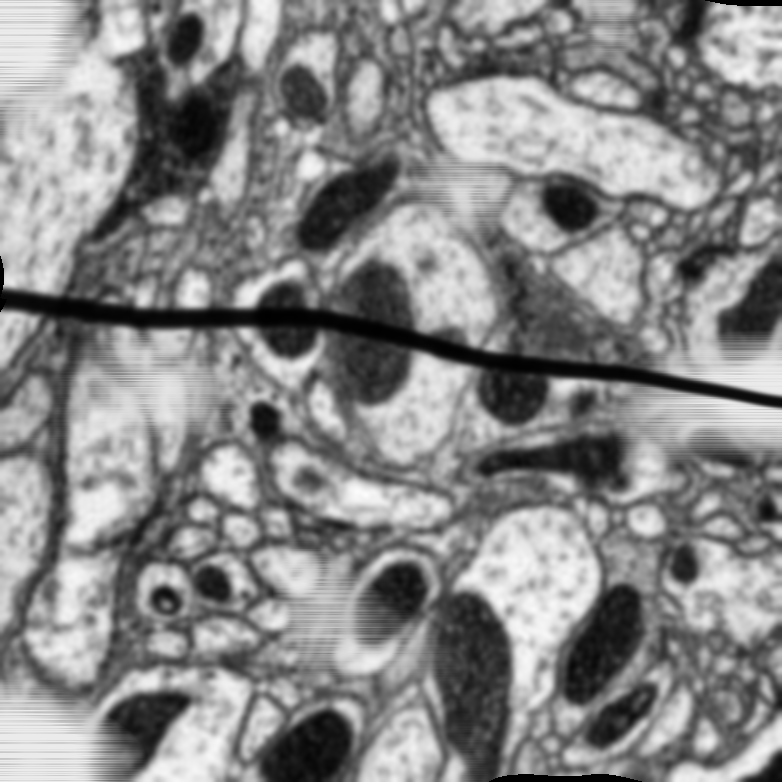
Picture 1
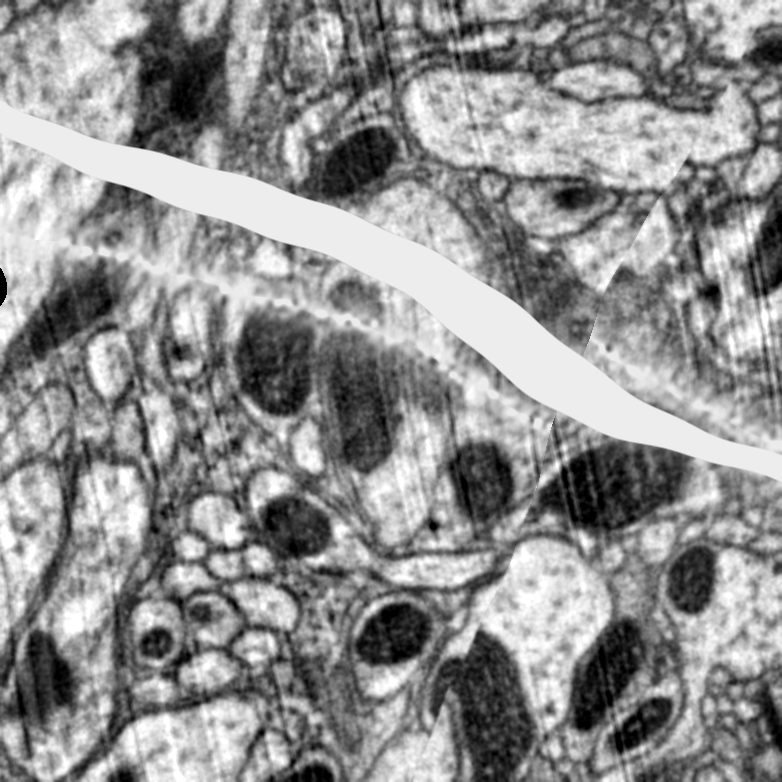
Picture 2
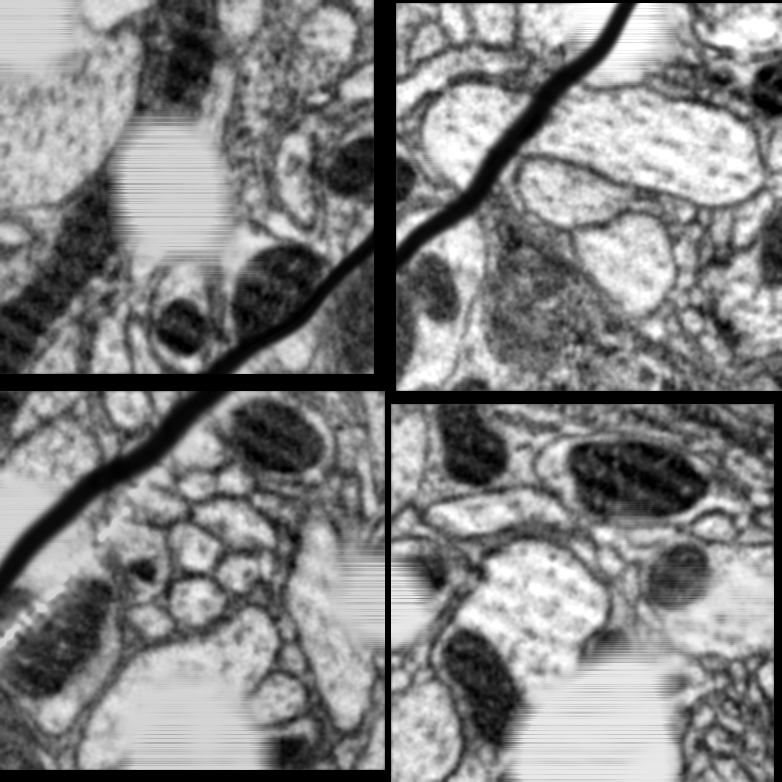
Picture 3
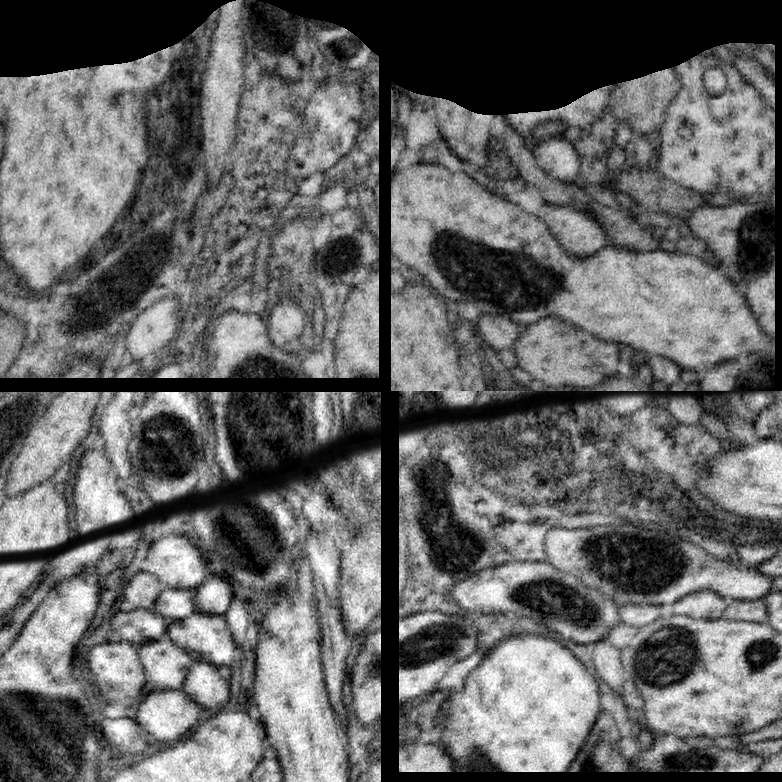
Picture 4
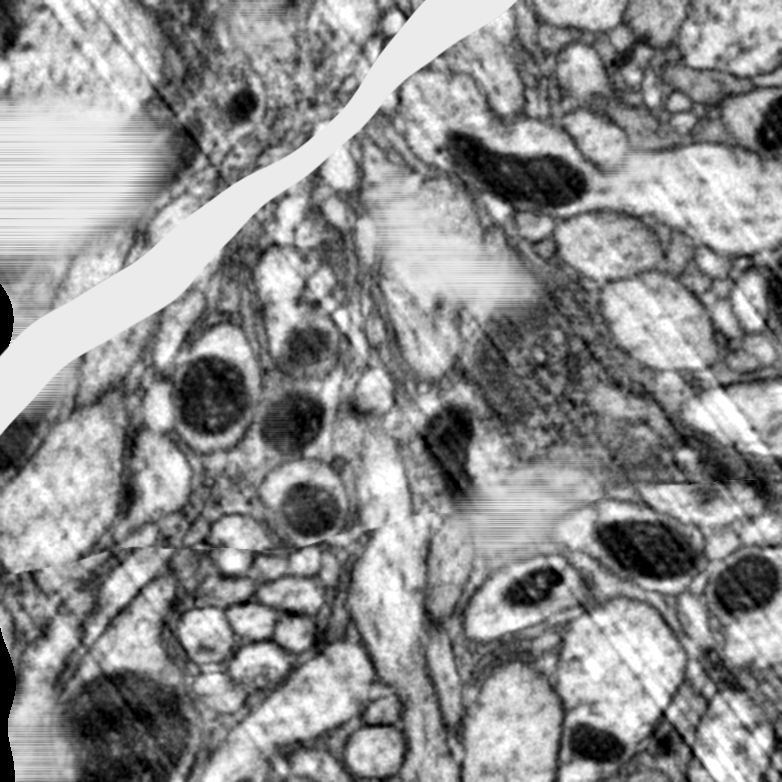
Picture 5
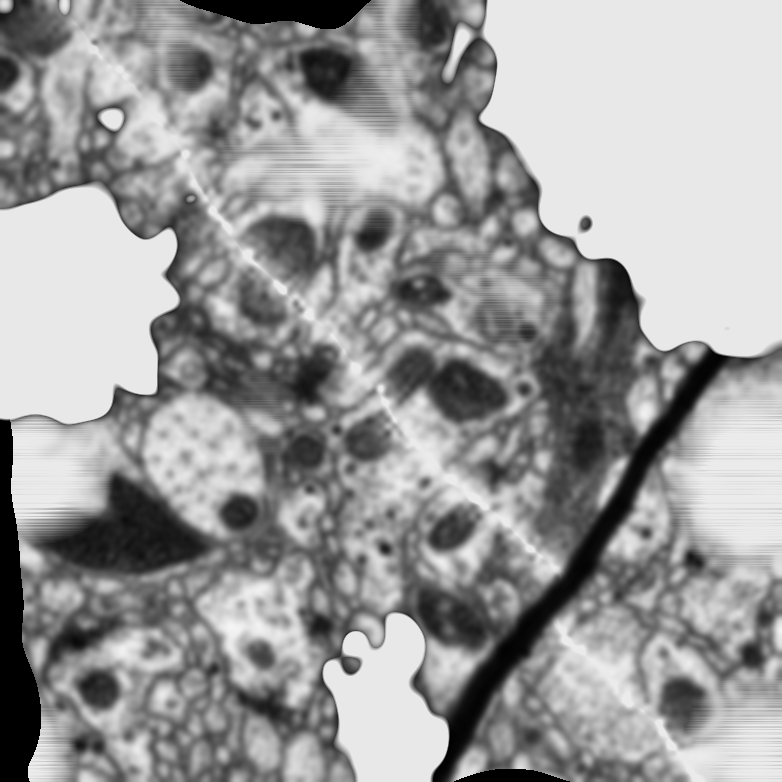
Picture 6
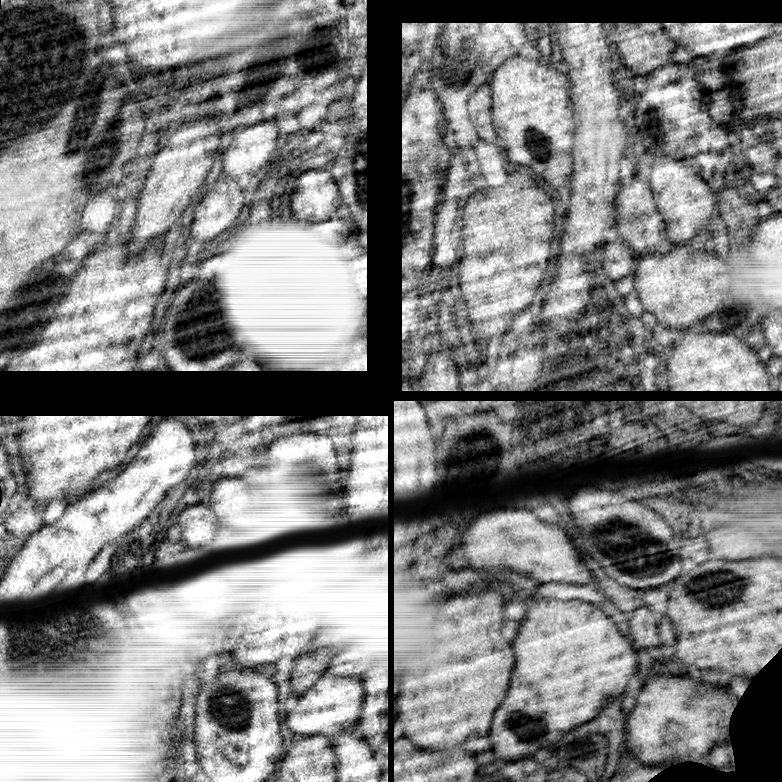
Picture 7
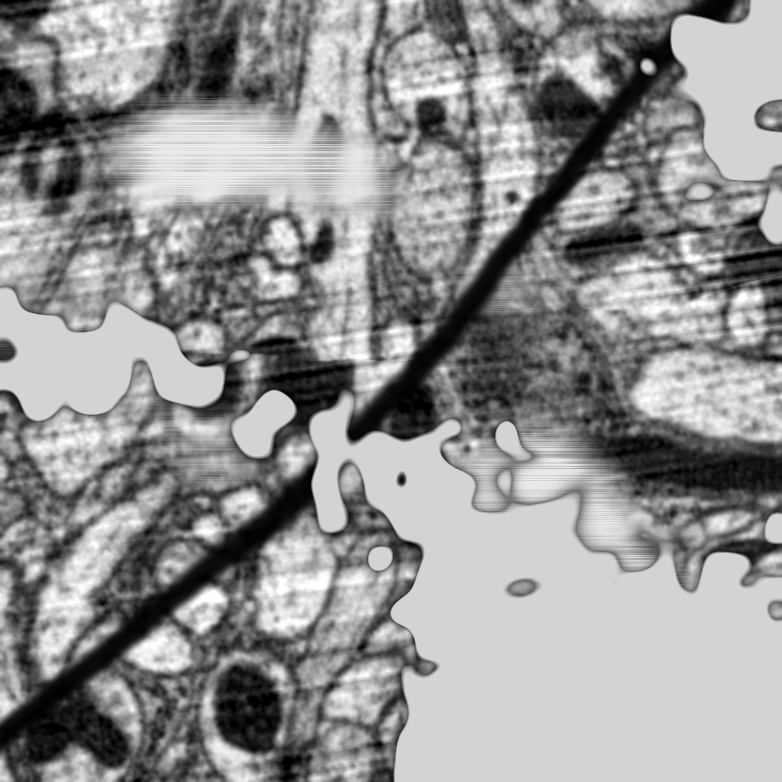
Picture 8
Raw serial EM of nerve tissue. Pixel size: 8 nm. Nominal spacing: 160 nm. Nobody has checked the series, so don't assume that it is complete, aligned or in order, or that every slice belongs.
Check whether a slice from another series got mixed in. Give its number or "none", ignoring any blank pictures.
6

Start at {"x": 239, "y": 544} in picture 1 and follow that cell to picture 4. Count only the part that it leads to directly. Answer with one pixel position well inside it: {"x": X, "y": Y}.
{"x": 174, "y": 604}

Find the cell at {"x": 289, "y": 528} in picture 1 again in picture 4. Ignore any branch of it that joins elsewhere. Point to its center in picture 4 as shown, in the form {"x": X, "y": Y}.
{"x": 214, "y": 596}

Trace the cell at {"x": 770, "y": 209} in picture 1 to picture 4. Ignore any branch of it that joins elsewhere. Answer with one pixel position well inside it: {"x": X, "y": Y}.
{"x": 719, "y": 385}

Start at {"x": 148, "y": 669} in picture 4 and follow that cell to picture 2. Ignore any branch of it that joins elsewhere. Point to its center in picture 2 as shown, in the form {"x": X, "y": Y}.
{"x": 214, "y": 622}

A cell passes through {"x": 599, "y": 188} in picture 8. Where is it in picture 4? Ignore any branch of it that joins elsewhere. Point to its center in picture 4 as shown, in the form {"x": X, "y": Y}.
{"x": 561, "y": 356}

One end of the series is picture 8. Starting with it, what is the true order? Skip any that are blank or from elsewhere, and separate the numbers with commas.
8, 7, 5, 4, 3, 2, 1

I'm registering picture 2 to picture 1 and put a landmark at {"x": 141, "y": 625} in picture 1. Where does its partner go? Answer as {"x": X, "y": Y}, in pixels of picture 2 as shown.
{"x": 132, "y": 672}

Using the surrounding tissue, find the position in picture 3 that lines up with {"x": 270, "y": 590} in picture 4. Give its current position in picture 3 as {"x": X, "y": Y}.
{"x": 290, "y": 476}

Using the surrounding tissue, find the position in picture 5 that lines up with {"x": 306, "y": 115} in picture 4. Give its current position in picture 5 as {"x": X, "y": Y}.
{"x": 310, "y": 34}

